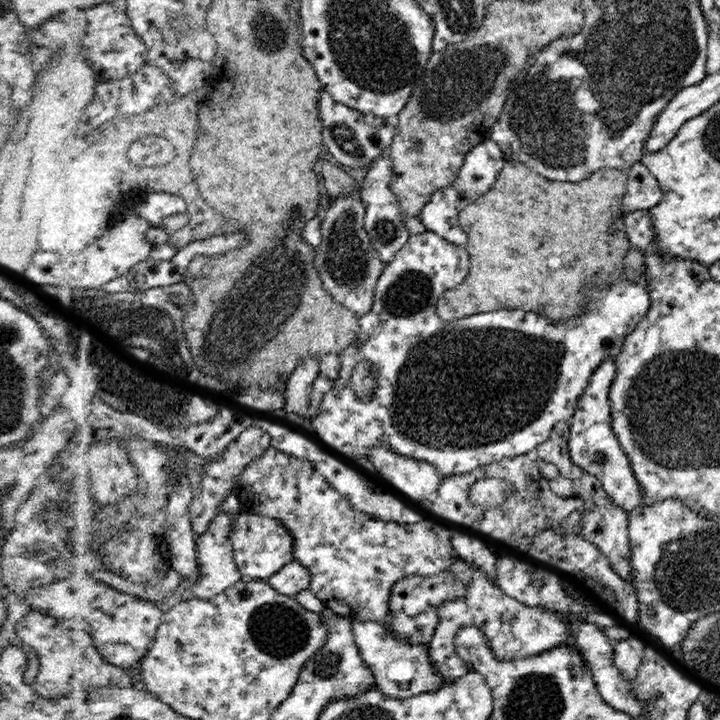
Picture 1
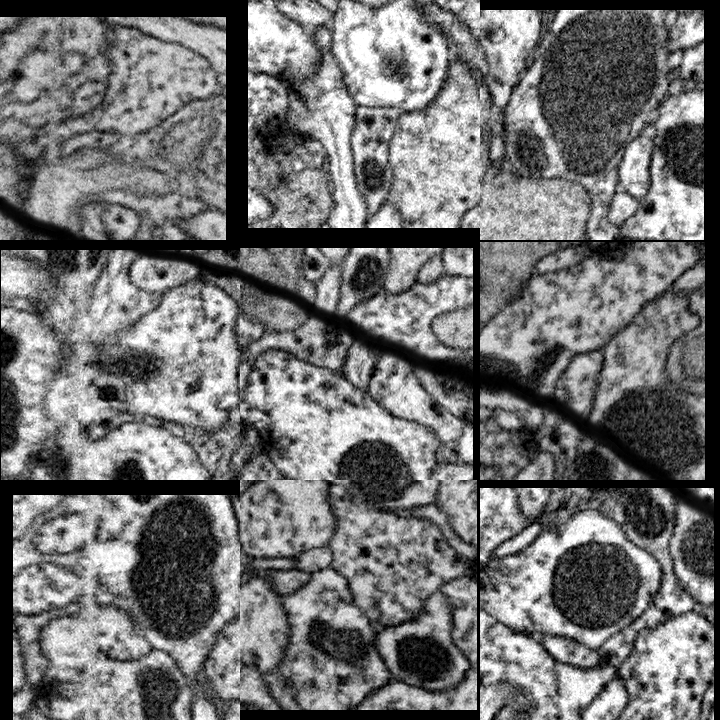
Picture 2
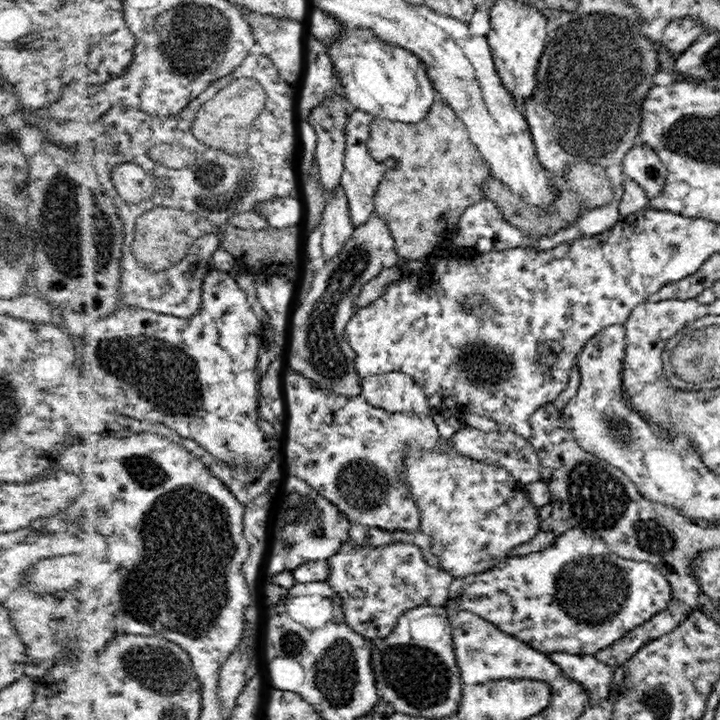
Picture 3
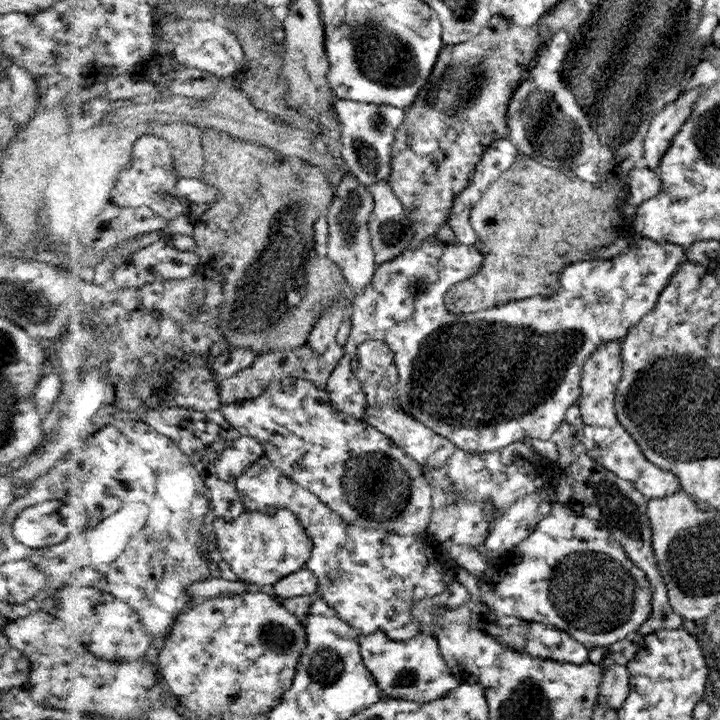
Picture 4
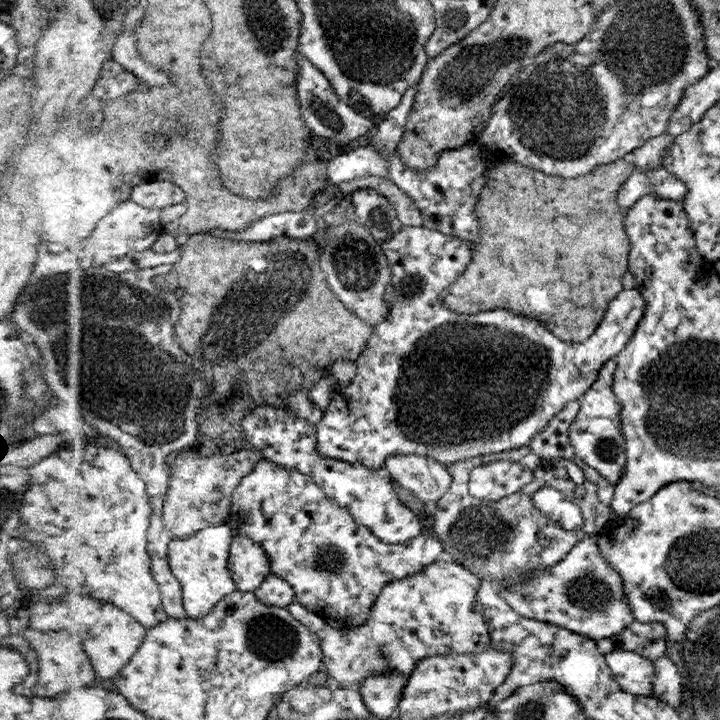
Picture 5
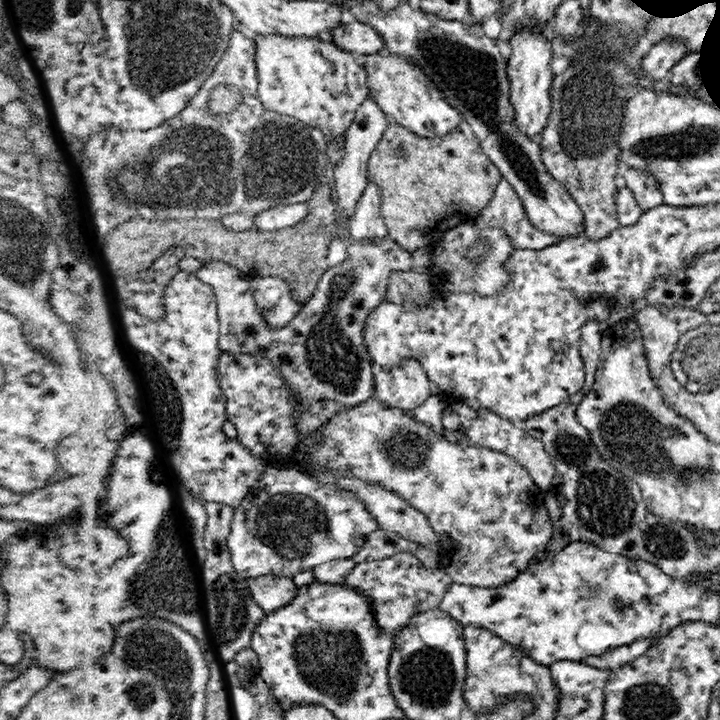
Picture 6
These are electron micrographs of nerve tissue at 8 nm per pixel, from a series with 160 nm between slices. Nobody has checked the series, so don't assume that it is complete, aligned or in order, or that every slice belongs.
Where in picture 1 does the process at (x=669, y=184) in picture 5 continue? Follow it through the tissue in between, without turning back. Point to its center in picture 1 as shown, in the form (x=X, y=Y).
(x=643, y=192)

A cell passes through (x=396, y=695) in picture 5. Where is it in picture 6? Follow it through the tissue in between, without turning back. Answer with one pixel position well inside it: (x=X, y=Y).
(x=428, y=671)

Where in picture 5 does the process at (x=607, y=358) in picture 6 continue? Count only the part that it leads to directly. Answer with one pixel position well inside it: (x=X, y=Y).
(x=595, y=433)

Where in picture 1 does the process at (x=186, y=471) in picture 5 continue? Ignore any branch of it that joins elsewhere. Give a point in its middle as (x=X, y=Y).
(x=221, y=477)

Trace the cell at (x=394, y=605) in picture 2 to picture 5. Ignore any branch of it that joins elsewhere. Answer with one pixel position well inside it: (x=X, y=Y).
(x=338, y=568)

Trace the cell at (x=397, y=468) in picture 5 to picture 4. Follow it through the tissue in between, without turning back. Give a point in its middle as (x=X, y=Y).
(x=377, y=368)

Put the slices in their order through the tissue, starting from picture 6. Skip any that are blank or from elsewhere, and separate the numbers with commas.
6, 3, 2, 4, 1, 5

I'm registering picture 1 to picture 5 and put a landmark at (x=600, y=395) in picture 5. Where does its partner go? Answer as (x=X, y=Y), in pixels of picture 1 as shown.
(x=596, y=402)

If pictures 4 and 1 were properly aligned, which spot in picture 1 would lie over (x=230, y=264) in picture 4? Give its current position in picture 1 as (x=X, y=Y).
(x=222, y=278)

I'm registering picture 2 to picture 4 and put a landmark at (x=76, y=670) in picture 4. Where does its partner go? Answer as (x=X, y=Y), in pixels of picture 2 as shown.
(x=91, y=680)

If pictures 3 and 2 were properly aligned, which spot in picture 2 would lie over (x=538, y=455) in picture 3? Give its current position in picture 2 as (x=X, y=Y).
(x=542, y=440)

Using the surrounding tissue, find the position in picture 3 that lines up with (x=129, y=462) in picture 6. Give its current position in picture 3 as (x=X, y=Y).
(x=127, y=469)

